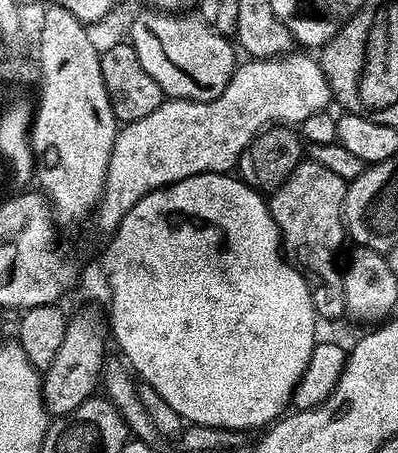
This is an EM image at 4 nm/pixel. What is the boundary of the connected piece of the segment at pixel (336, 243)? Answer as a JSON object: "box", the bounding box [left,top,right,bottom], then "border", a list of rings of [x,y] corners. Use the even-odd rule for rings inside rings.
{"box":[268,161,347,275],"border":[[[303,161],[293,173],[282,182],[269,196],[268,206],[270,215],[276,221],[281,246],[284,248],[284,255],[295,268],[314,275],[326,275],[334,267],[334,258],[342,247],[344,240],[344,216],[342,206],[346,200],[347,180],[336,177],[324,165],[313,161]]]}

